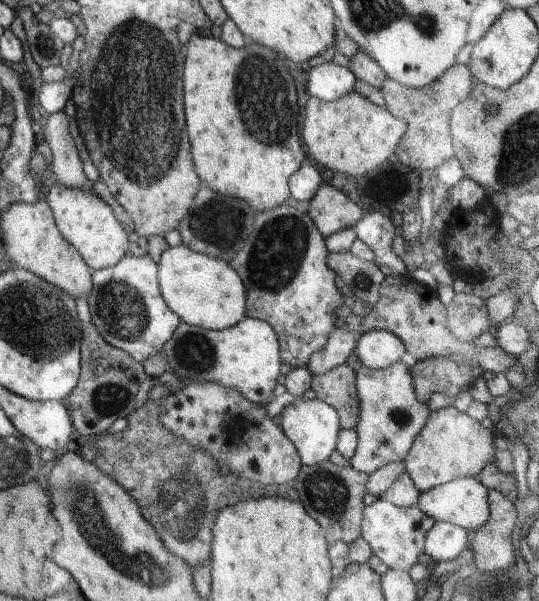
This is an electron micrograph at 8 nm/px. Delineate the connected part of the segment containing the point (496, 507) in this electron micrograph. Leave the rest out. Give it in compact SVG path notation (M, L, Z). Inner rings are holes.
M489 490L488 502L490 505L490 516L483 527L468 532L468 548L473 551L475 575L490 575L494 569L504 571L515 561L512 551L511 533L518 517L516 505L507 499L500 491Z

